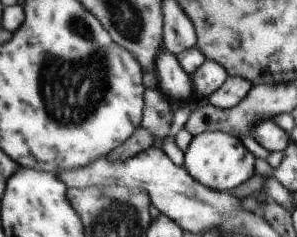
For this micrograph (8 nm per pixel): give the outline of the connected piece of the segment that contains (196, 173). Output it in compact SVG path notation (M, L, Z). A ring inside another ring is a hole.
M209 131L193 136L188 147L183 151L185 172L204 187L219 192L229 192L253 175L253 155L245 151L238 137L229 132Z

